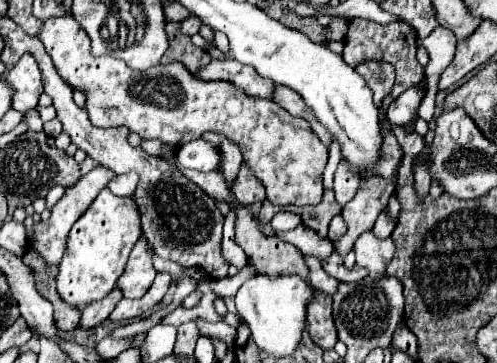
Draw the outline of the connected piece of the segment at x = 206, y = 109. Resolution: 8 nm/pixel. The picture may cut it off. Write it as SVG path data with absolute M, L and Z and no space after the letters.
M47 18L37 32L45 50L53 58L59 76L73 88L87 96L87 114L95 126L117 128L127 126L145 138L159 138L169 146L181 146L189 140L201 138L205 132L225 134L239 144L243 158L253 168L253 174L265 184L267 200L275 206L295 206L320 203L324 187L323 170L327 164L327 148L313 136L307 120L289 116L285 108L273 100L245 96L233 84L201 82L173 62L165 66L147 68L143 74L131 70L117 58L93 58L91 38L69 18Z

